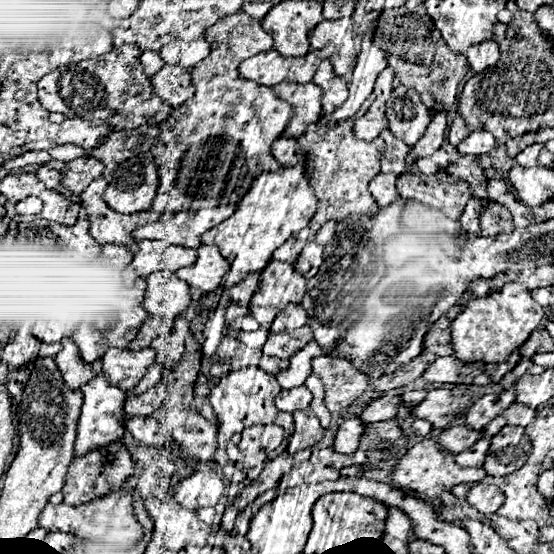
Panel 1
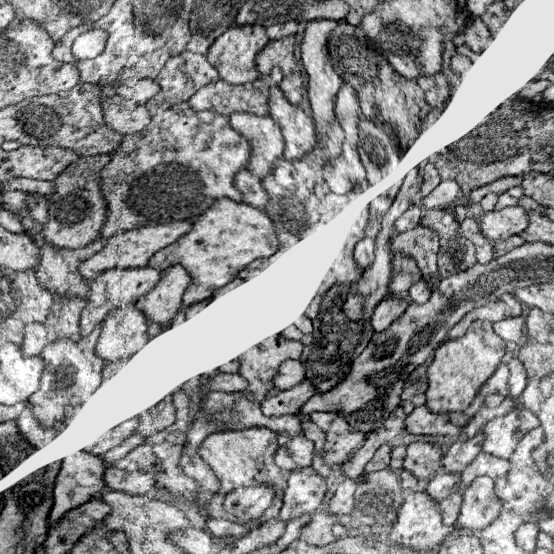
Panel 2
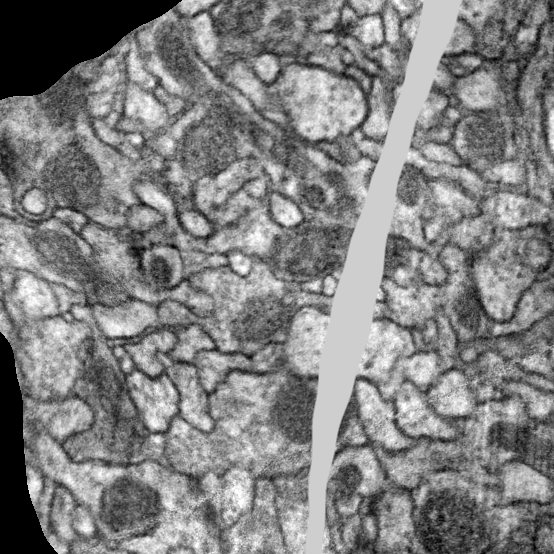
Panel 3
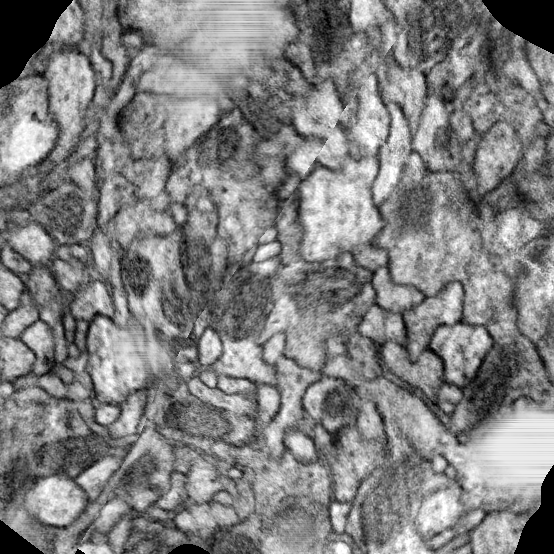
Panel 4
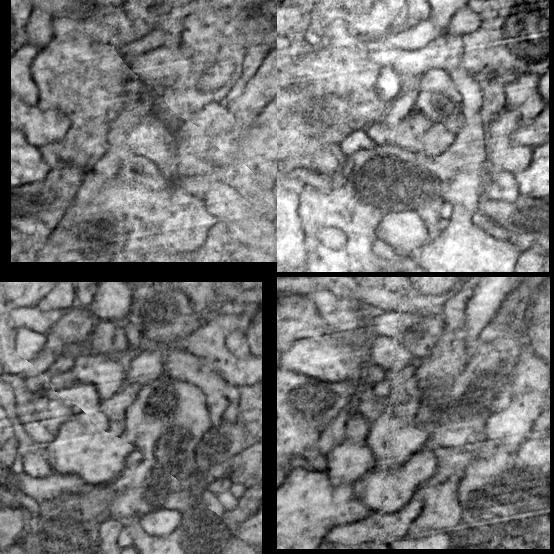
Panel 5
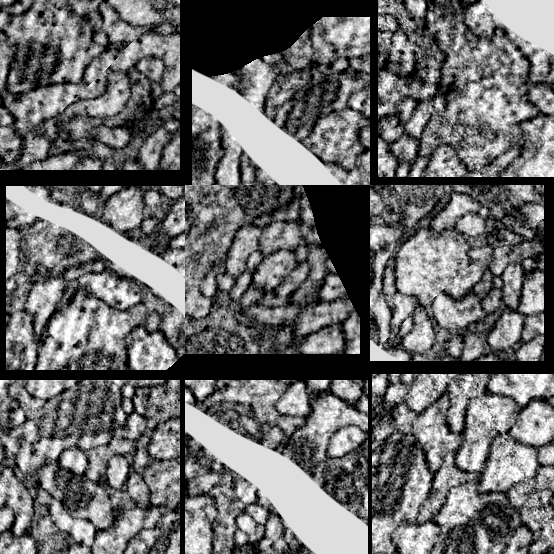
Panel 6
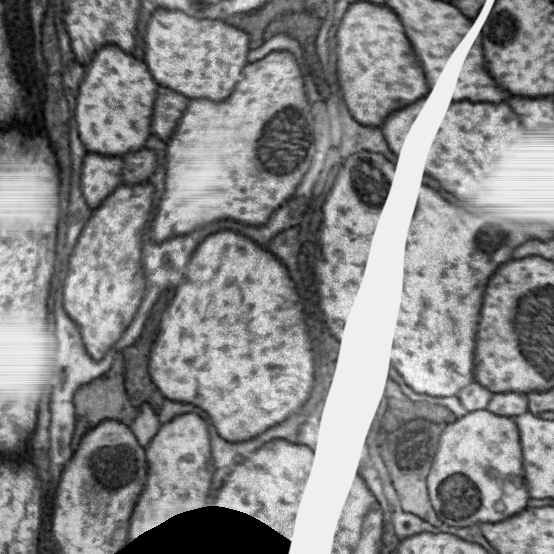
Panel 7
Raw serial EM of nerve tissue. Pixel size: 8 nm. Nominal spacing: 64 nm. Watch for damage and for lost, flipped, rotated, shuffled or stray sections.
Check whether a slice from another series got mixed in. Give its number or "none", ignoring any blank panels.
7

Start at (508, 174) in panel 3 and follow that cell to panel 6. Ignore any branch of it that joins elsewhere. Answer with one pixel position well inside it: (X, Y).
(46, 295)

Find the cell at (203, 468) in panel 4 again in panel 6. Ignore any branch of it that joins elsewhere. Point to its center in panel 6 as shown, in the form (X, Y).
(272, 270)

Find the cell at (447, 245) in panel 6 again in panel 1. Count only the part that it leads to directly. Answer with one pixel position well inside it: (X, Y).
(495, 325)

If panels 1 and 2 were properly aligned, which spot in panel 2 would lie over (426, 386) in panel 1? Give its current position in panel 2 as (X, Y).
(406, 437)

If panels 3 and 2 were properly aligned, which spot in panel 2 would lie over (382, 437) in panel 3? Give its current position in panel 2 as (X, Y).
(102, 254)

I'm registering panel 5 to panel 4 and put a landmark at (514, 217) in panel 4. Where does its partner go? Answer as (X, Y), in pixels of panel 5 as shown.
(156, 132)

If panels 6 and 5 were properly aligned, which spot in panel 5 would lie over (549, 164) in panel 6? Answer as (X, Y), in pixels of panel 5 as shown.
(314, 504)

